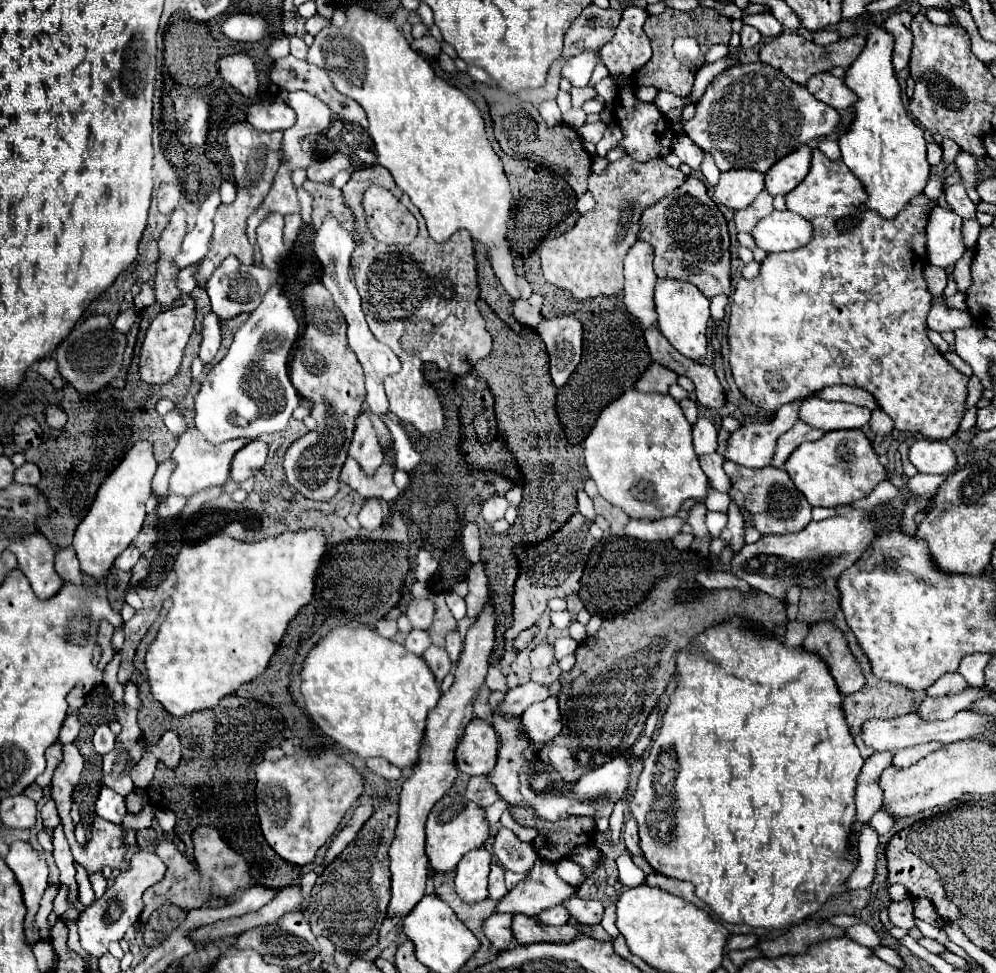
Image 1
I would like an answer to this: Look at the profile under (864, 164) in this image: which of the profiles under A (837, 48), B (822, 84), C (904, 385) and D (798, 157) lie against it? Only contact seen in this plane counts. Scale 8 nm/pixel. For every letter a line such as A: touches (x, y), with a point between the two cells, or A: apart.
A: touches (858, 54)
B: touches (850, 91)
C: touches (856, 177)
D: apart

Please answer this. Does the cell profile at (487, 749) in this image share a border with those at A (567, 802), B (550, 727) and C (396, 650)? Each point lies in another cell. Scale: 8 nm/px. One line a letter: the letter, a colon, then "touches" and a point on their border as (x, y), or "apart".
A: touches (496, 759)
B: apart
C: apart

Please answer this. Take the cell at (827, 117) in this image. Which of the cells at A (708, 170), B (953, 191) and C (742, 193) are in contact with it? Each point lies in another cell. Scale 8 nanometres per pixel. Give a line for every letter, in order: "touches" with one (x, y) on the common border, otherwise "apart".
A: touches (713, 160)
B: apart
C: touches (744, 168)

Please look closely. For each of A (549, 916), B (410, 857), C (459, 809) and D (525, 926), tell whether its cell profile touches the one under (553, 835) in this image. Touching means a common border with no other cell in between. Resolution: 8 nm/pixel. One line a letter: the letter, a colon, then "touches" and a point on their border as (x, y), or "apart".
A: apart
B: apart
C: apart
D: apart

